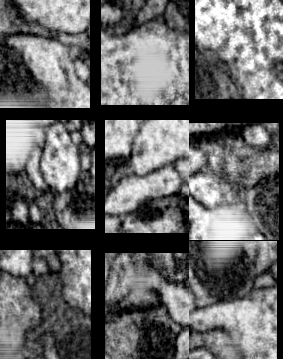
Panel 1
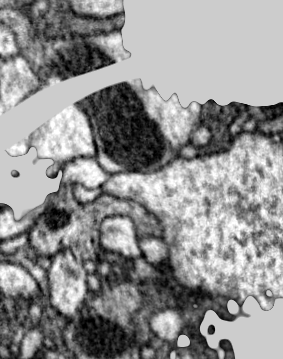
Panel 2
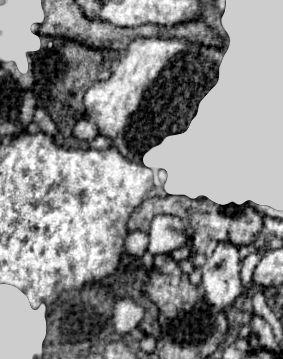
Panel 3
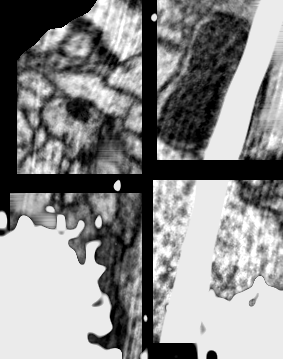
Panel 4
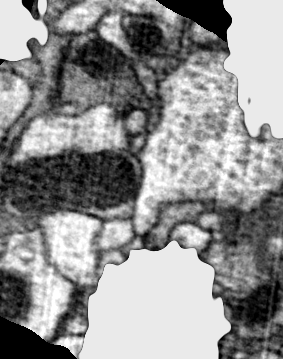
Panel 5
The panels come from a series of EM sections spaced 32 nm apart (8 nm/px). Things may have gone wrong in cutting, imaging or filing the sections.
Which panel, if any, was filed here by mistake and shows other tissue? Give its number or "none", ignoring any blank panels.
none

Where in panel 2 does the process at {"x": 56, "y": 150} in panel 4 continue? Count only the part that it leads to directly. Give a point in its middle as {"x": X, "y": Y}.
{"x": 67, "y": 282}

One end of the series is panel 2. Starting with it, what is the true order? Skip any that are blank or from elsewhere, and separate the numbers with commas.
2, 3, 5, 1, 4

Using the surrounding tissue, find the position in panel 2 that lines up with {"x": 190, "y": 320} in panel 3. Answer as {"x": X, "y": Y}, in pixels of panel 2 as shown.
{"x": 102, "y": 330}

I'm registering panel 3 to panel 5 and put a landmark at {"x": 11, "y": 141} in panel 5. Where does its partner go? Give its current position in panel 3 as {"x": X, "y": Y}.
{"x": 163, "y": 30}

